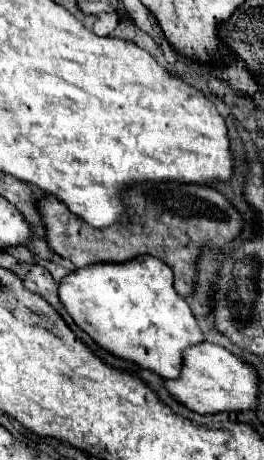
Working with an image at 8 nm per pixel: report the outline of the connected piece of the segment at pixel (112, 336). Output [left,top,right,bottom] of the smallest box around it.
[59,256,203,378]

